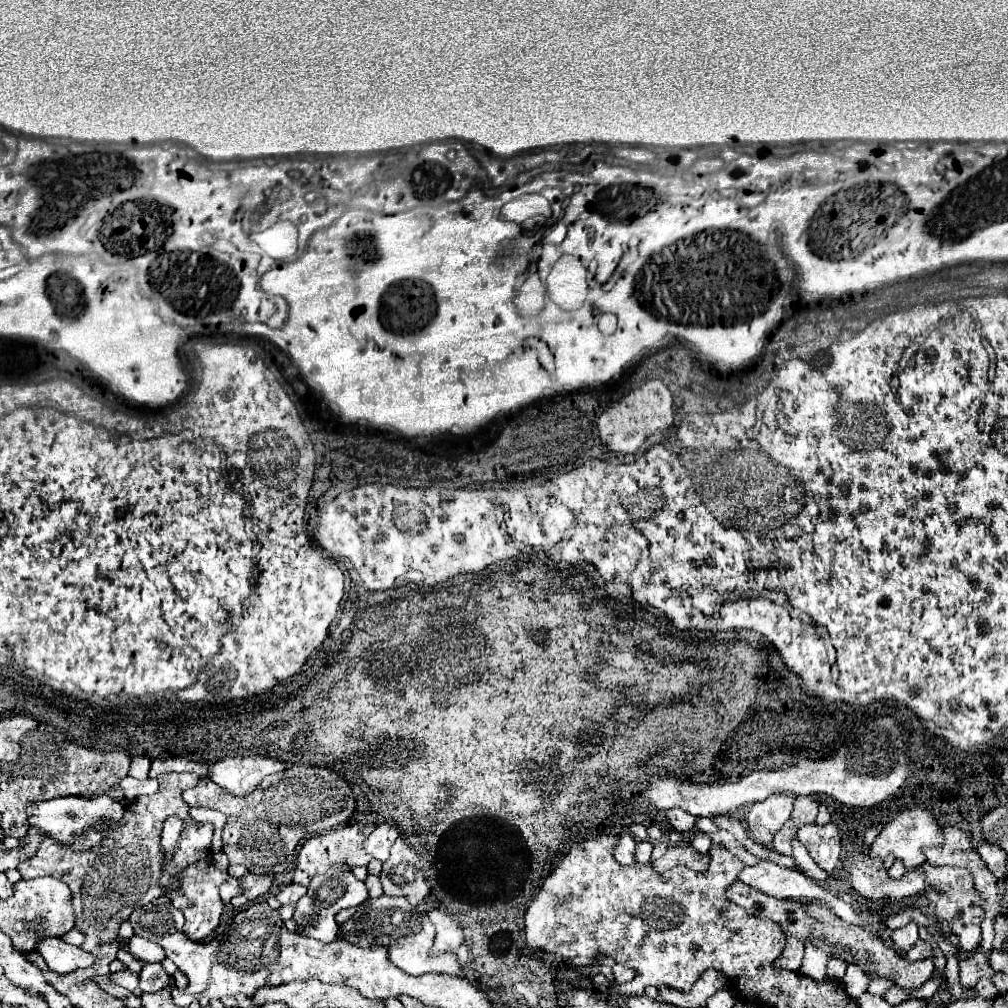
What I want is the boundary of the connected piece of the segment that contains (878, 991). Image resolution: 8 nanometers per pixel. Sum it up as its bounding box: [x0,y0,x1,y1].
[869,977,895,995]

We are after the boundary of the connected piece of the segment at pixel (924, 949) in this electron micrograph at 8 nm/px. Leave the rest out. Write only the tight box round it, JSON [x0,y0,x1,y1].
[897,939,931,961]

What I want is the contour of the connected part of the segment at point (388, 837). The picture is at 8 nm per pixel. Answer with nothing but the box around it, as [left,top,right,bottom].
[363,825,399,861]

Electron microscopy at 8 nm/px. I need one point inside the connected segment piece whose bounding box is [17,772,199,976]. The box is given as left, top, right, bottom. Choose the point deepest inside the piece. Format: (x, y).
(107, 883)

